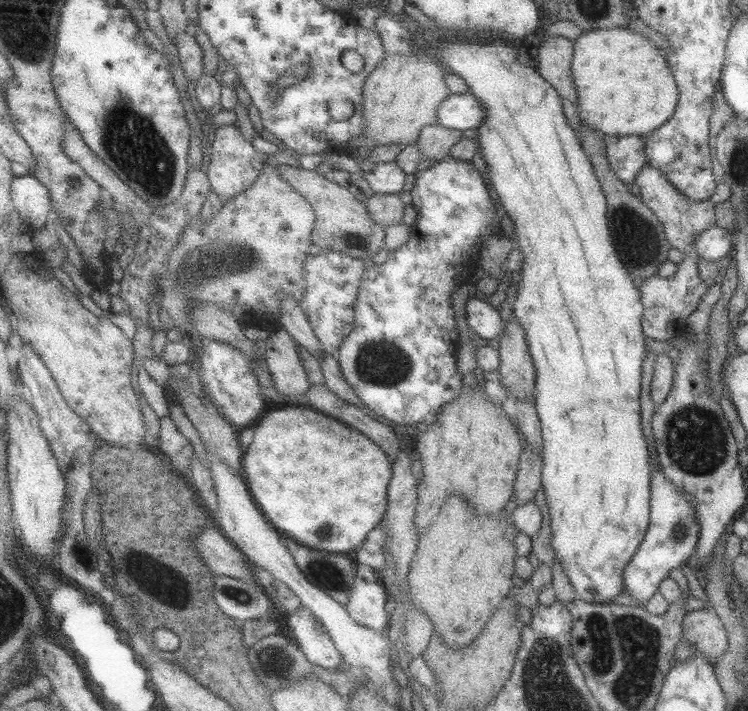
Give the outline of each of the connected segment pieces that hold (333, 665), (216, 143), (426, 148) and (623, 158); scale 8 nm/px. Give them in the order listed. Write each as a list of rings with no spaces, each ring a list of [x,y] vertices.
[[[303,605],[300,610],[290,615],[289,627],[312,663],[336,670],[340,664],[346,663],[327,627],[308,606]]]
[[[229,125],[214,128],[210,132],[209,144],[207,148],[208,162],[207,171],[214,191],[225,197],[238,198],[246,190],[252,189],[258,178],[263,174],[264,168],[268,166],[266,161],[269,161],[270,156],[263,151],[258,151],[252,143],[245,141],[240,132],[239,126]]]
[[[442,124],[432,125],[423,131],[418,146],[424,159],[441,161],[466,134],[460,130],[445,128]]]
[[[638,135],[601,137],[605,142],[610,169],[625,185],[628,182],[635,183],[638,172],[649,164],[644,140]]]

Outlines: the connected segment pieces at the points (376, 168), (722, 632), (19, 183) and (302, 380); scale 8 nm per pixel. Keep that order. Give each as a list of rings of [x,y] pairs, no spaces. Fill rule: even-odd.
[[[397,161],[382,165],[364,164],[365,178],[378,194],[399,194],[404,192],[408,173],[400,167]]]
[[[707,609],[686,613],[681,640],[687,640],[698,654],[716,661],[729,648],[727,630],[715,612]]]
[[[35,175],[20,176],[13,184],[13,198],[23,217],[35,226],[35,230],[48,226],[48,220],[55,216],[52,193]]]
[[[286,328],[272,330],[267,342],[266,361],[280,393],[288,397],[307,395],[313,388],[313,382],[299,351],[299,342]]]

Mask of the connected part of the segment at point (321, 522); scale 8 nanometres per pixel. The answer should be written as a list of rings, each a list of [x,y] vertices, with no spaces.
[[[310,405],[291,406],[284,410],[270,410],[266,416],[254,427],[256,442],[248,448],[245,454],[244,476],[252,486],[252,494],[255,496],[260,508],[266,513],[266,516],[273,522],[274,526],[289,534],[298,542],[306,542],[306,546],[313,549],[322,549],[332,551],[333,553],[347,553],[362,546],[370,536],[372,530],[383,524],[390,506],[391,484],[395,477],[394,462],[387,450],[384,450],[380,443],[372,440],[364,431],[359,431],[351,427],[348,423],[324,413]]]

